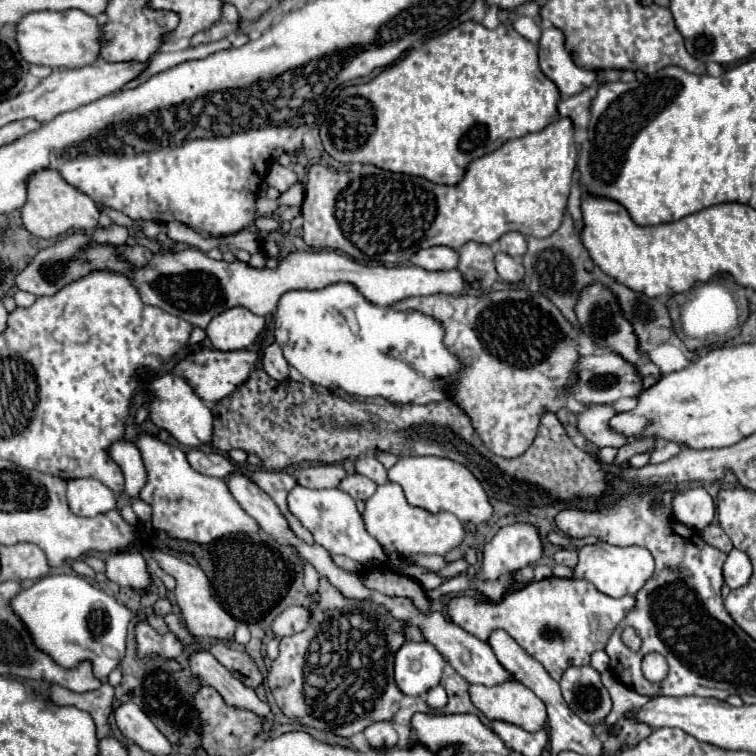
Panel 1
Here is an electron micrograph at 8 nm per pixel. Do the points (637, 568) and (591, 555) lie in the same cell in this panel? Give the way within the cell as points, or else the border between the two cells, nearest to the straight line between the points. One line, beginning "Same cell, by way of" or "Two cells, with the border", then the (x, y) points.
Same cell, by way of (617, 570)

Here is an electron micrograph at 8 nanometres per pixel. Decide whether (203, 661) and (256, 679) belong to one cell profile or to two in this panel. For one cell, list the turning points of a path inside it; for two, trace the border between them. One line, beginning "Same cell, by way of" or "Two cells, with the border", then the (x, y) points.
Two cells, with the border (208, 648), (214, 655), (214, 658), (232, 676), (239, 678), (248, 688), (255, 690)

